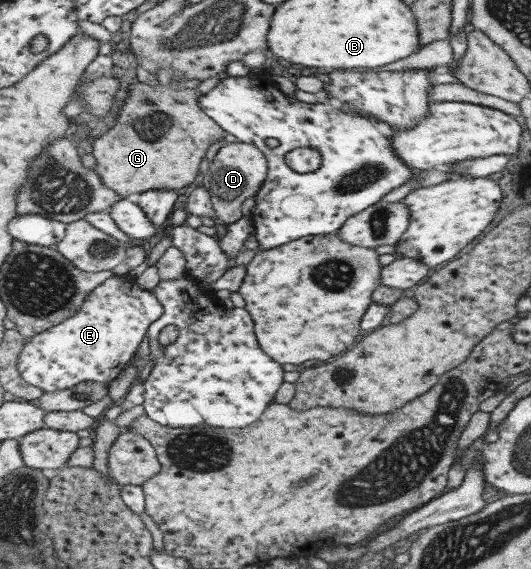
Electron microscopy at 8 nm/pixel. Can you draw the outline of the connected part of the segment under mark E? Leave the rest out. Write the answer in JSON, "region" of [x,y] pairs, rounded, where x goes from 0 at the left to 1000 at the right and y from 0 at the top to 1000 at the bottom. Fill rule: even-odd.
{"region":[[[239,480],[232,483],[226,490],[222,483],[211,483],[207,490],[202,490],[186,506],[181,506],[177,513],[169,515],[166,522],[162,522],[162,529],[158,529],[156,543],[143,550],[139,557],[132,557],[132,561],[121,564],[121,568],[113,568],[113,571],[96,575],[79,585],[72,585],[64,592],[56,592],[55,599],[45,610],[41,624],[38,624],[36,634],[36,650],[38,656],[43,657],[45,668],[53,670],[53,673],[66,677],[68,680],[79,682],[85,689],[109,689],[119,684],[132,684],[143,680],[147,675],[154,675],[158,671],[168,673],[198,673],[205,675],[215,670],[215,666],[222,666],[222,659],[243,643],[245,634],[249,634],[249,627],[256,624],[256,617],[264,613],[264,606],[275,594],[281,576],[292,564],[298,564],[301,557],[309,554],[309,536],[301,531],[299,522],[292,517],[288,510],[267,508],[267,504],[260,504],[260,497],[256,497],[256,487],[249,483],[249,480]]]}

